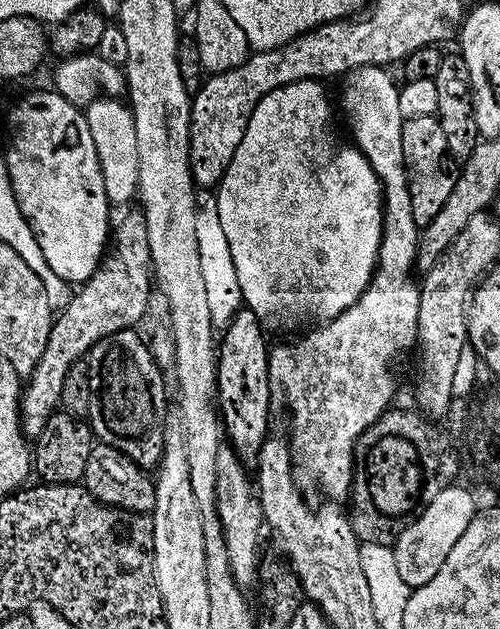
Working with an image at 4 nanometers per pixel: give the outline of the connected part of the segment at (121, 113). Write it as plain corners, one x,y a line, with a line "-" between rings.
118,98
94,100
84,111
92,142
96,145
96,158
100,158
100,170
104,174
104,194
111,205
126,204
130,199
135,199
140,178
140,154
136,150
134,115

